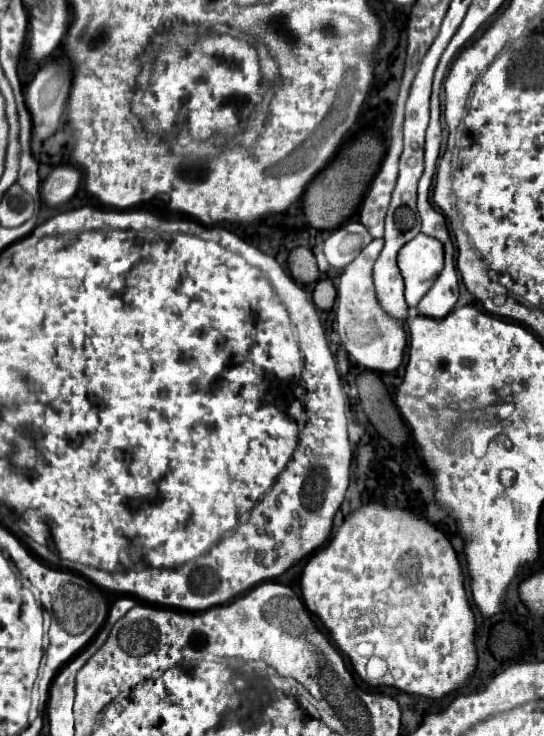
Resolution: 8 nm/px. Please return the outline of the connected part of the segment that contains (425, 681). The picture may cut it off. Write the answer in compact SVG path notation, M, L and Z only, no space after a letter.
M371 503L371 505L357 509L355 513L351 513L345 519L345 523L337 531L335 539L329 541L317 555L313 555L309 559L309 563L303 569L301 589L303 589L303 599L305 599L307 609L323 621L323 625L333 635L333 641L337 643L337 647L349 657L355 673L371 687L397 687L405 693L413 693L413 695L417 693L421 697L429 697L429 699L441 699L447 693L463 687L469 681L471 673L475 671L475 665L477 665L477 655L475 655L475 645L473 645L475 617L473 617L473 611L471 611L471 605L467 599L467 591L463 587L461 565L457 561L457 555L455 555L449 539L439 529L435 529L425 519L421 519L419 515L413 515L405 509L391 509L381 503Z

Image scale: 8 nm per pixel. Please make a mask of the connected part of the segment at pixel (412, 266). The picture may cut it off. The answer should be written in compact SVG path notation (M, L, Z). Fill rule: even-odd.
M419 233L401 247L397 265L405 279L407 305L417 307L443 269L443 245L437 239Z

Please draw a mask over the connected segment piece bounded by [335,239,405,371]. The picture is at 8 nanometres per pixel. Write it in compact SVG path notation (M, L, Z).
M373 239L341 273L337 289L337 329L347 353L371 371L395 371L403 361L405 331L401 321L381 311L373 289L373 263L383 247L383 239Z

